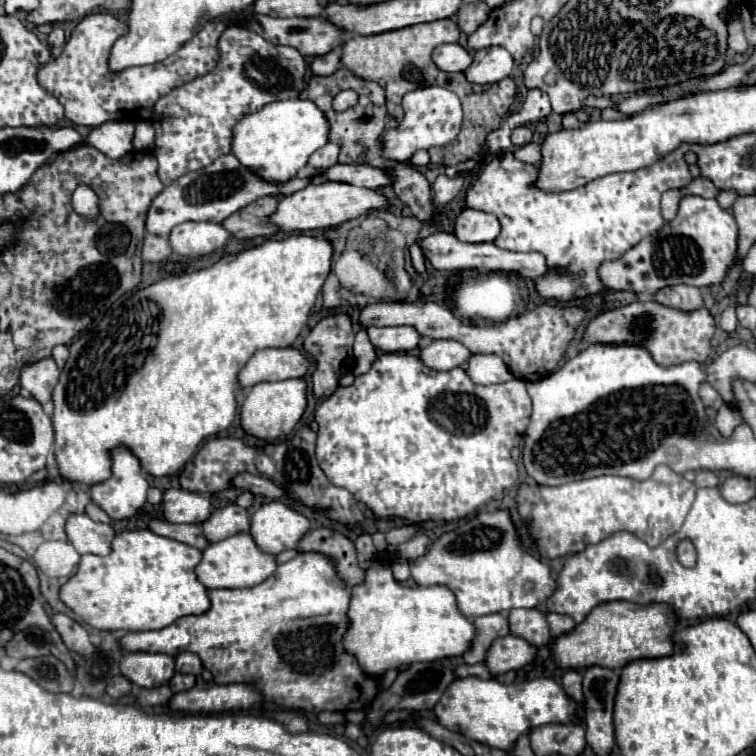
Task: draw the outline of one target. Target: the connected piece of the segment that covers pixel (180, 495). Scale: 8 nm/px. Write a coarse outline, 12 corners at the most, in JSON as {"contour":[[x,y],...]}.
{"contour":[[167,489],[162,510],[169,523],[203,523],[211,501]]}

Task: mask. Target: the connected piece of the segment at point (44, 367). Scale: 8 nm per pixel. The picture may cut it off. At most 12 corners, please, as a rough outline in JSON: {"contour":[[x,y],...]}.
{"contour":[[53,357],[21,367],[21,387],[47,403],[59,381]]}

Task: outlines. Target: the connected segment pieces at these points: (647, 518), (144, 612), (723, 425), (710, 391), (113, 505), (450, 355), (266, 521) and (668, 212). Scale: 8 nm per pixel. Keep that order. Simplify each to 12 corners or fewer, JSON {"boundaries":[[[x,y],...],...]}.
{"boundaries":[[[659,465],[603,475],[527,483],[519,515],[555,559],[619,531],[657,547],[697,487]],[[149,529],[83,555],[61,601],[99,631],[163,629],[211,601],[201,551]],[[719,409],[715,427],[729,437],[739,425],[737,409]],[[709,383],[701,385],[705,407],[723,405],[719,393]],[[113,451],[113,475],[91,487],[111,519],[131,519],[145,503],[149,483],[139,459]],[[431,341],[419,351],[423,365],[449,371],[471,351],[459,341]],[[281,501],[251,515],[265,553],[295,549],[311,521]],[[669,189],[661,199],[665,221],[677,215],[681,197],[679,189]]]}

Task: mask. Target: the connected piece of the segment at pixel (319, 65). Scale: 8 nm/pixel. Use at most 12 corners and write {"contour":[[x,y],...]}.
{"contour":[[341,49],[315,57],[315,75],[333,75],[341,65]]}

